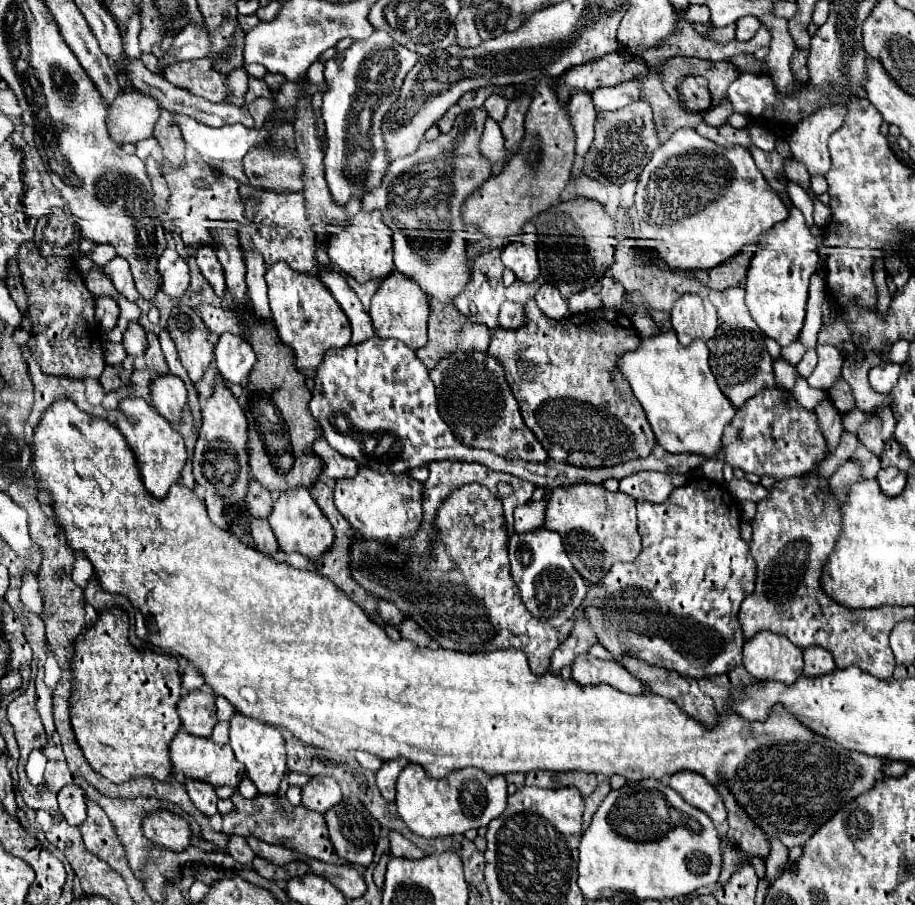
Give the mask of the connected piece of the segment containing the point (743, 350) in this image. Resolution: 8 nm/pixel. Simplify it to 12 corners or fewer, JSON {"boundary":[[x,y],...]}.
{"boundary":[[721,324],[709,366],[735,408],[775,386],[761,332]]}

